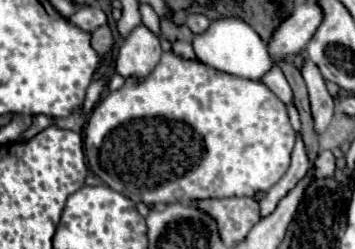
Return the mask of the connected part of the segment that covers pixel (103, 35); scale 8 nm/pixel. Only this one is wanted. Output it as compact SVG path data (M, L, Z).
M104 25L104 27L100 27L100 29L96 29L96 31L92 33L92 45L94 45L94 49L96 49L100 55L104 55L106 51L110 51L112 43L114 43L114 39L112 39L110 27Z

